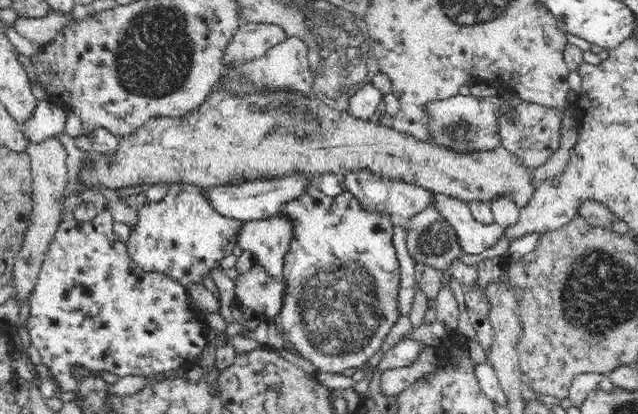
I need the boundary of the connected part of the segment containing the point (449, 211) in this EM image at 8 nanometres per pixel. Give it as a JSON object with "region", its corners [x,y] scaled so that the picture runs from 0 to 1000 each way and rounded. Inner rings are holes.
{"region":[[[683,466],[677,498],[712,548],[724,614],[752,616],[790,570],[790,553],[781,541],[757,543],[746,534],[727,486]]]}

